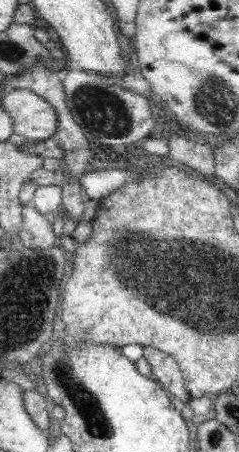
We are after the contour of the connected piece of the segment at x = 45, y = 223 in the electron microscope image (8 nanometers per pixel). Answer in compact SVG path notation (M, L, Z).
M32 200L23 204L19 234L23 248L39 250L59 246L60 238L52 230L52 218L40 214Z

